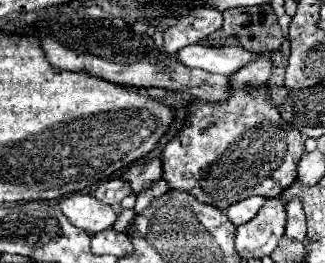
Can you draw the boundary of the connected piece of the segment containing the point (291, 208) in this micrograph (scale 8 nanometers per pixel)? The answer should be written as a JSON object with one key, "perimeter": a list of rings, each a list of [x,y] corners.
{"perimeter":[[[292,199],[286,205],[286,213],[288,213],[288,225],[286,225],[284,235],[304,241],[304,237],[306,237],[306,213],[302,209],[300,199]]]}

